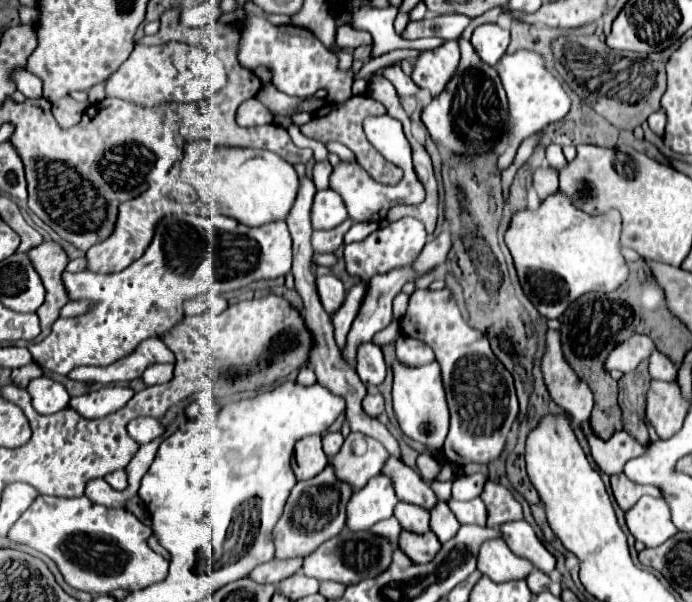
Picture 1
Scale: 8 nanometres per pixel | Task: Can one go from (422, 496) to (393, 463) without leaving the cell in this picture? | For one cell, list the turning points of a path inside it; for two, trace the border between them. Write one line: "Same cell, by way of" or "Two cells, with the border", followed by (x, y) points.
Same cell, by way of (403, 485)

